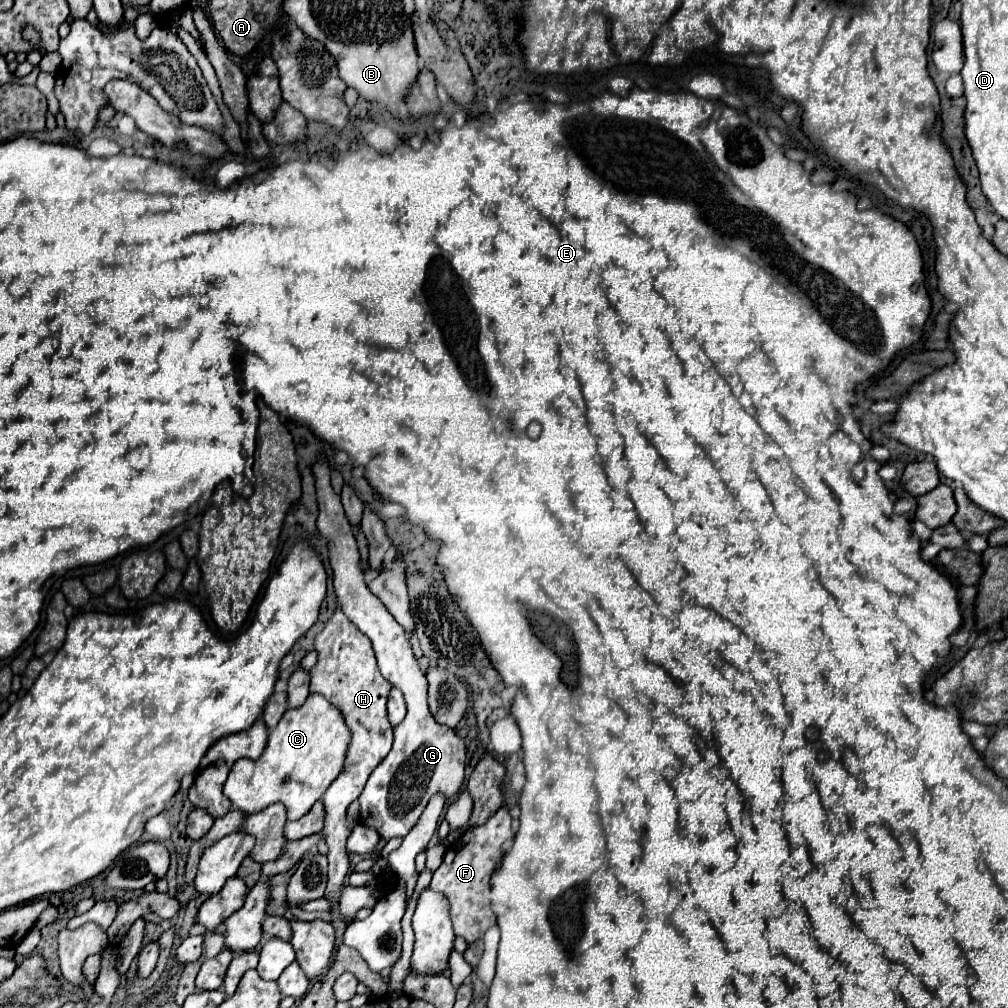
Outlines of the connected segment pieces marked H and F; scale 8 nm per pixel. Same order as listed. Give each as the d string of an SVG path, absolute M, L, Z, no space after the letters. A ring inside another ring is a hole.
M340 608L332 614L324 630L316 636L316 652L318 652L318 664L310 670L312 674L310 692L318 692L326 696L332 704L336 704L342 710L348 728L352 730L352 742L346 754L344 770L322 796L322 802L326 806L324 834L328 844L328 862L330 862L328 886L326 886L326 898L328 898L342 888L350 872L346 841L351 829L346 818L346 808L352 800L360 796L370 772L374 770L376 764L380 764L380 760L390 752L390 746L392 746L392 726L386 716L386 700L390 696L392 684L388 684L388 680L380 676L370 640L352 622L348 622L348 618Z
M502 806L486 824L468 828L454 844L450 844L444 854L444 862L434 872L430 888L442 892L448 898L454 934L462 936L468 944L480 940L486 934L486 930L496 924L496 914L492 910L490 900L490 878L496 872L496 868L500 868L502 858L506 854L506 846L512 840L512 816L508 808Z

